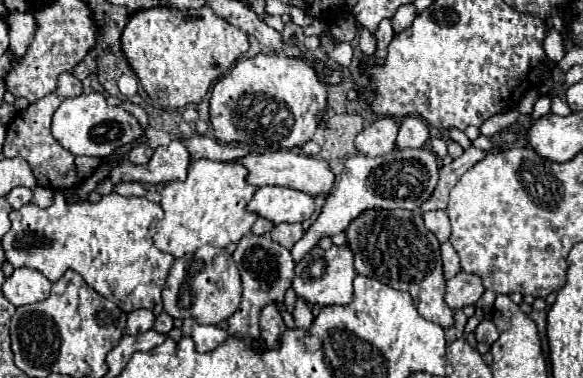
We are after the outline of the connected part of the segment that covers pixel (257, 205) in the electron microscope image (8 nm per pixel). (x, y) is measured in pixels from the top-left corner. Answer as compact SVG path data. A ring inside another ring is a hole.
M263 186L255 192L251 202L247 204L247 210L255 212L261 218L271 220L273 224L303 222L311 218L315 202L313 196L293 188Z

